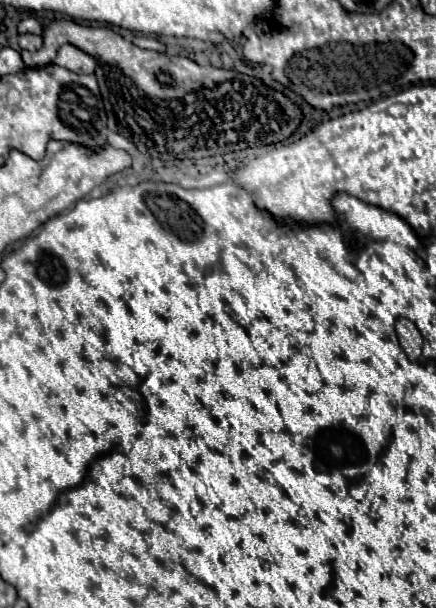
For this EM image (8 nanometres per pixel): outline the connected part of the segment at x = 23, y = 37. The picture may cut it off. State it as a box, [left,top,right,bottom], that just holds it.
[17,34,43,52]

